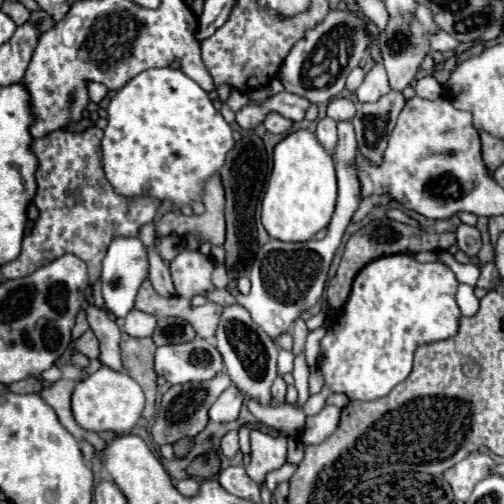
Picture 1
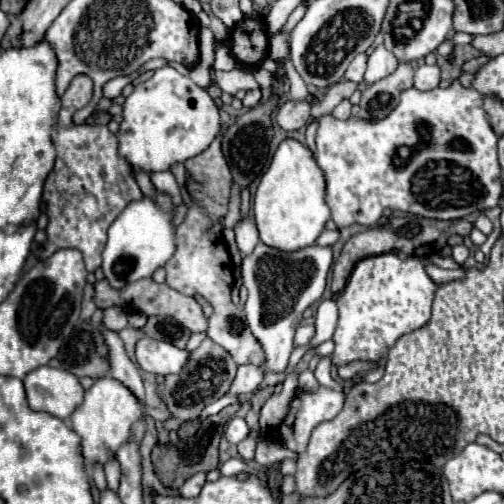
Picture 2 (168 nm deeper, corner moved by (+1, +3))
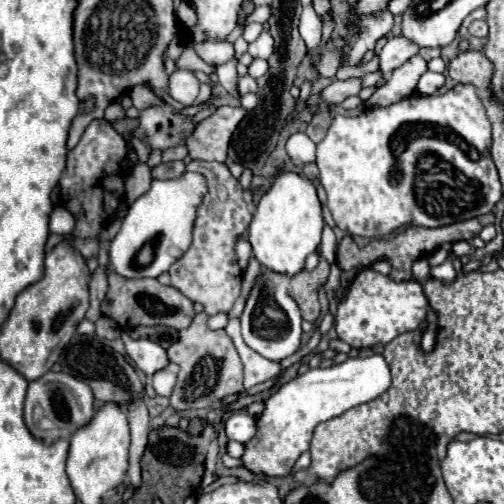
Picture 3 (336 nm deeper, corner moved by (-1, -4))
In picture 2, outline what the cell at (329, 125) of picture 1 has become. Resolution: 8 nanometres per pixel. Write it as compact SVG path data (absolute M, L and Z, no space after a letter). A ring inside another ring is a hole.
M454 80L448 88L428 92L410 88L402 92L398 106L382 120L362 120L358 116L338 120L334 116L322 116L318 122L316 162L324 172L326 204L338 228L352 224L374 226L386 208L436 220L458 220L494 208L502 198L502 174L496 158L498 136L490 128L482 94L472 86L462 86L460 80Z

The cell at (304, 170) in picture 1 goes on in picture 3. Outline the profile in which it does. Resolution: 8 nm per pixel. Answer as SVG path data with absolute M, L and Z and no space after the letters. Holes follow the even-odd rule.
M280 169L274 175L270 189L262 195L256 207L256 213L248 227L248 239L252 243L254 257L260 261L262 267L278 273L296 275L304 269L306 257L318 249L322 229L322 203L316 195L314 183L304 173Z

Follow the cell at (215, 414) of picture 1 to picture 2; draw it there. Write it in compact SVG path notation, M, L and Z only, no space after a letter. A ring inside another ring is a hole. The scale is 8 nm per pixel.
M242 364L238 366L236 380L230 386L230 394L242 396L242 394L252 394L264 380L266 374L266 364L254 366L254 364Z

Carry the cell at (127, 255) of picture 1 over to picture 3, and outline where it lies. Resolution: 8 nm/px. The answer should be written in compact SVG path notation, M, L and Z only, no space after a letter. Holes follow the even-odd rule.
M188 171L180 179L154 179L150 191L132 203L118 235L110 243L110 269L126 279L158 277L160 273L168 271L170 265L180 259L180 255L184 255L192 243L196 203L200 203L204 197L204 187L204 177Z

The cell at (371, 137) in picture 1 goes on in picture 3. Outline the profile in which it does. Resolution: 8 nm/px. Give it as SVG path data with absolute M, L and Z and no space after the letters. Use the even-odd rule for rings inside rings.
M414 55L408 63L392 71L384 85L376 87L374 95L366 101L366 107L388 107L410 97L416 91L416 83L422 73L426 73L426 61L420 55Z

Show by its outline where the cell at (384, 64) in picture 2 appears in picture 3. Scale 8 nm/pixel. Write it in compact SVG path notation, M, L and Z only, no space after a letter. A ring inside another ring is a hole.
M390 37L380 51L380 71L382 71L382 75L388 77L396 67L404 65L416 53L418 53L416 47L412 47L412 43L408 43L408 39Z

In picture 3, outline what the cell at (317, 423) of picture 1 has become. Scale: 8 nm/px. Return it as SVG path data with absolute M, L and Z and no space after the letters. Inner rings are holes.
M372 355L366 359L350 357L340 365L328 369L310 369L298 375L290 383L282 385L268 401L264 413L256 421L256 435L244 445L242 463L244 467L262 473L266 477L284 477L292 473L296 459L308 451L312 431L320 421L334 419L344 411L368 403L382 395L390 387L390 369L382 355Z

